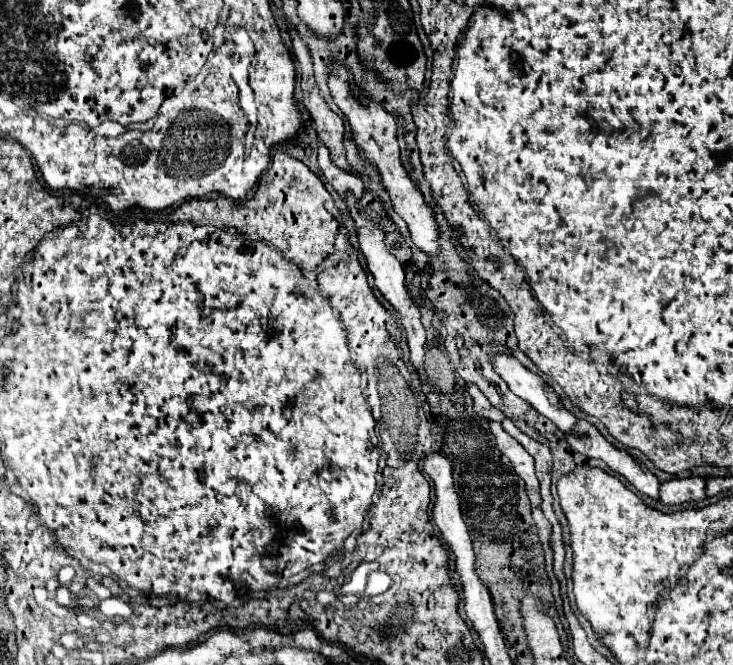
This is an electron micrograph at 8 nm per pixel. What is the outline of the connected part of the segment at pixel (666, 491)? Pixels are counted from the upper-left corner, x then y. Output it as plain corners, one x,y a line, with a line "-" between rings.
684,477
684,479
670,479
660,485
660,501
664,505
680,505
686,501
702,501
704,493
704,479
702,477

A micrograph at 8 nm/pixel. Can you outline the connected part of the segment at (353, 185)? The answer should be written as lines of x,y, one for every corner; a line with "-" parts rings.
320,143
318,147
318,165
324,173
324,177
328,179
328,183
336,189
336,193
346,199
346,195
354,195
356,203
362,199
364,193
364,181
358,179
356,175
340,169
332,159
330,159
330,151
326,149
326,145

